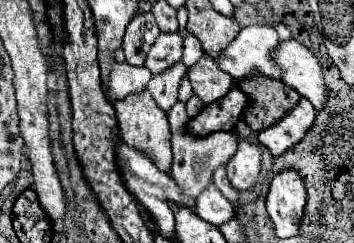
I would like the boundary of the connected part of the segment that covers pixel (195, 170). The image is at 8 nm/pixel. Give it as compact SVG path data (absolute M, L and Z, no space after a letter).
M178 102L176 106L172 106L172 110L168 112L168 120L172 128L172 152L174 152L170 178L184 190L188 198L198 198L212 182L214 170L226 164L236 154L238 138L234 132L216 132L216 134L208 134L206 138L194 138L188 132L184 132L186 120L189 120L184 102Z

